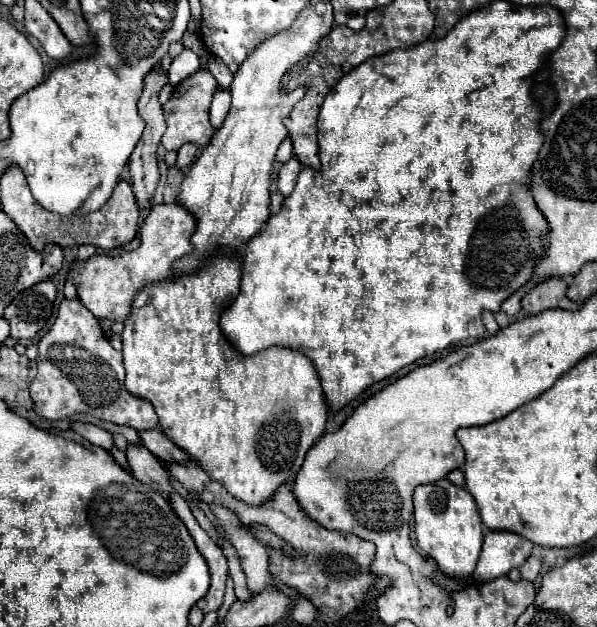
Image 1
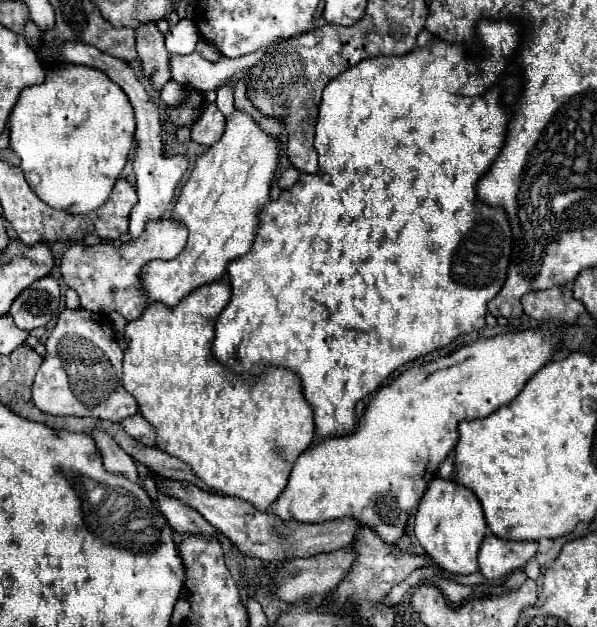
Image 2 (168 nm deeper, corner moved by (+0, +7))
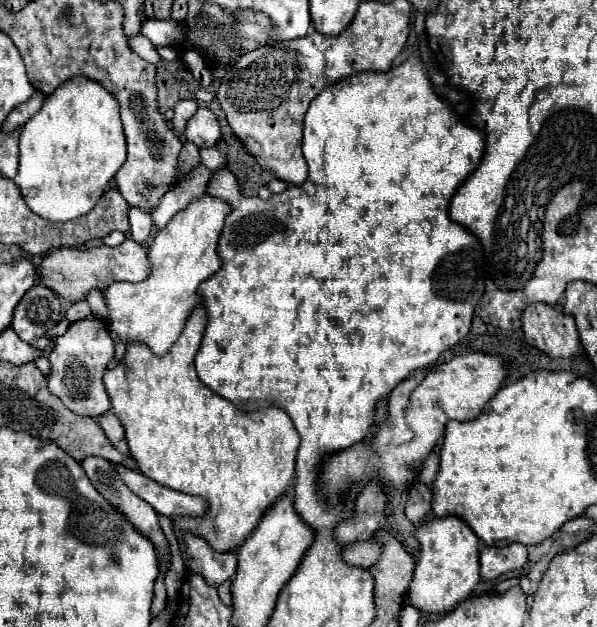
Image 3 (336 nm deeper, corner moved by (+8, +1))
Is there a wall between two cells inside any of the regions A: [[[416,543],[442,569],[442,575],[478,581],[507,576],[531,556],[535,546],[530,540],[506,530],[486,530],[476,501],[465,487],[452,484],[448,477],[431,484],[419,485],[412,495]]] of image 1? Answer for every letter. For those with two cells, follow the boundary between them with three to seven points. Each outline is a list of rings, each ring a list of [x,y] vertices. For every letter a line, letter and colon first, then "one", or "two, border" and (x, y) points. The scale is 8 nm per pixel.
A: two, border (484, 531), (481, 552), (473, 569), (472, 577)

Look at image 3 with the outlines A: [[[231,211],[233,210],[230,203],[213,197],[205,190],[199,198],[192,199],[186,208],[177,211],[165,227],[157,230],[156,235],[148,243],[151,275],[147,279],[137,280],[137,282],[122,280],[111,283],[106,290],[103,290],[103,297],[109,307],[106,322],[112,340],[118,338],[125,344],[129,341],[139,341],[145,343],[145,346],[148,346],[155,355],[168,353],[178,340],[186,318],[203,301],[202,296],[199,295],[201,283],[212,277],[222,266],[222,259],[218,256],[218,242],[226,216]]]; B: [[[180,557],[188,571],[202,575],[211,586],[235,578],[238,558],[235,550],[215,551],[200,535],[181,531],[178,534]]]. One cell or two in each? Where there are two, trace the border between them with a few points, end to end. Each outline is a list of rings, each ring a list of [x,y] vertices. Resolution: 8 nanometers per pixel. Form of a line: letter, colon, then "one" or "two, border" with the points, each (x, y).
A: one
B: one

